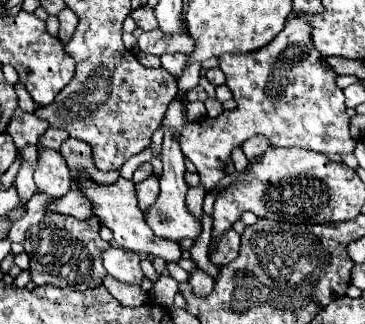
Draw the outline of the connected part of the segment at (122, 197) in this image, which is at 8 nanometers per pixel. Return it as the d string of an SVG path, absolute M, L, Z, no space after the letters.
M80 176L74 184L94 204L94 214L100 218L100 222L114 232L114 242L118 246L132 250L136 254L144 254L144 256L152 254L166 262L176 262L182 258L182 250L178 244L174 244L170 240L158 240L158 236L154 236L154 232L150 232L150 228L146 228L146 222L142 220L142 210L138 208L134 182L120 176L118 182L114 182L110 186L98 186L98 184L90 182L86 176Z

